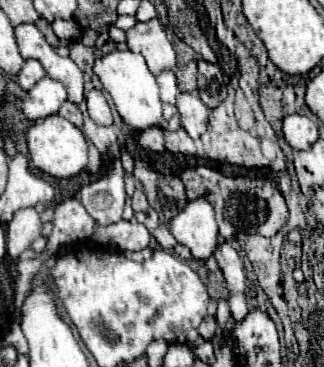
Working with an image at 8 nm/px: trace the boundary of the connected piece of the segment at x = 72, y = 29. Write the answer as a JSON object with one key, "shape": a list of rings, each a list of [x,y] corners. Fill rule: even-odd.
{"shape":[[[55,20],[53,30],[55,30],[57,38],[69,40],[69,42],[79,40],[79,36],[81,36],[81,26],[75,20]]]}

